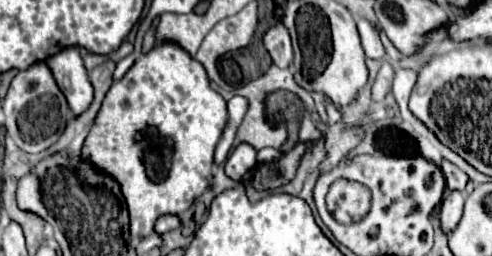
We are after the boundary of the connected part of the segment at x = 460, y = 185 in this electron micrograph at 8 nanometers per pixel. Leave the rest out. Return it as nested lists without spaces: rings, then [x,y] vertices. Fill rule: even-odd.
[[[442,159],[440,169],[442,169],[444,177],[446,177],[446,187],[448,187],[450,191],[454,191],[454,189],[462,191],[462,189],[466,187],[466,183],[468,183],[468,175],[466,175],[462,169],[458,169],[454,163]]]

